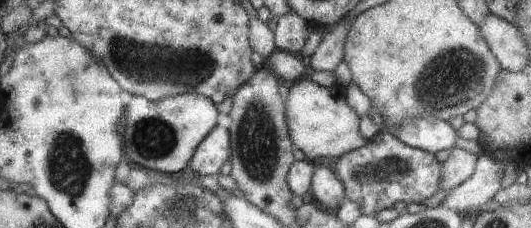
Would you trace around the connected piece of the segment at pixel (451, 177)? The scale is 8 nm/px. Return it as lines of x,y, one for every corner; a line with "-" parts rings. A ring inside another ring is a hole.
456,146
441,163
439,189
451,190
472,175
477,156

